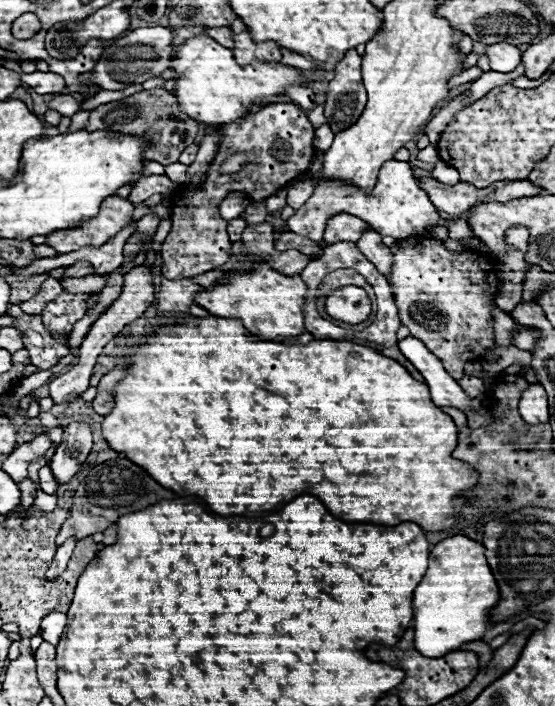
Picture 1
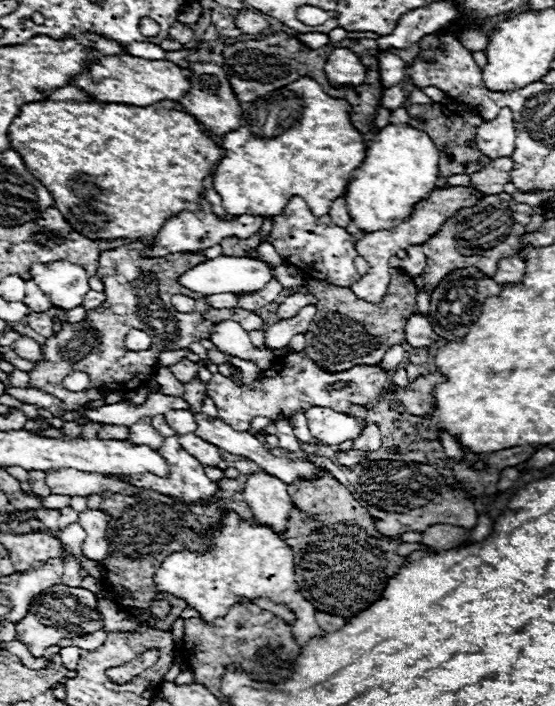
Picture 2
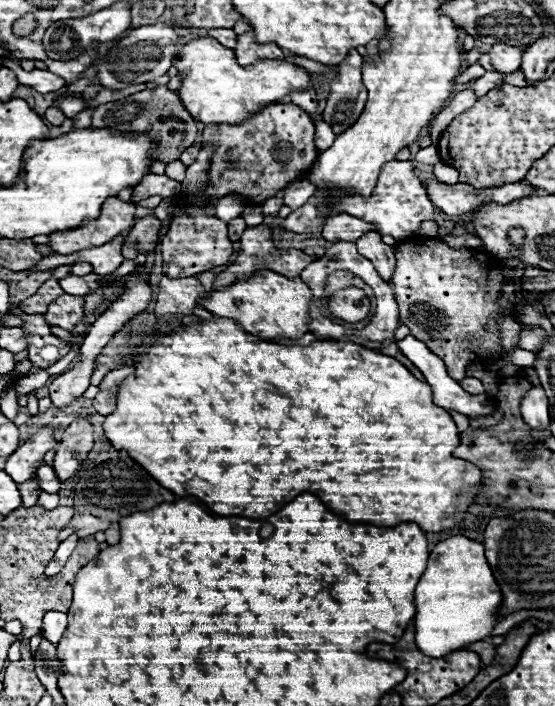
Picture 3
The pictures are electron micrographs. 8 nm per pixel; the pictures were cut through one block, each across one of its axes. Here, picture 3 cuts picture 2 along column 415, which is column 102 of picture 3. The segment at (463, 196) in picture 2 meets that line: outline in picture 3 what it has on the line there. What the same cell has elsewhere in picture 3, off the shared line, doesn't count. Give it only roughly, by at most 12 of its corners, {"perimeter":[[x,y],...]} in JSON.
{"perimeter":[[104,202],[96,220],[54,232],[54,254],[74,254],[112,242],[134,226],[136,204]]}

